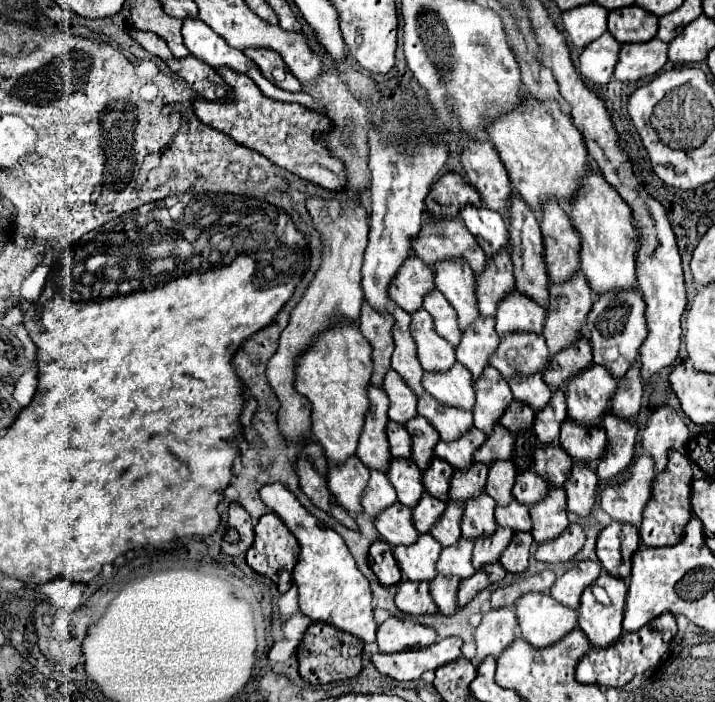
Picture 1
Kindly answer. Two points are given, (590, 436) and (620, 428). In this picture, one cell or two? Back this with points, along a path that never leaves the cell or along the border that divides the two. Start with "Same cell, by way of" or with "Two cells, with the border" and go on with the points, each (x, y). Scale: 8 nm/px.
Two cells, with the border (594, 465), (601, 460), (602, 455), (606, 452), (607, 437), (604, 428), (601, 426)

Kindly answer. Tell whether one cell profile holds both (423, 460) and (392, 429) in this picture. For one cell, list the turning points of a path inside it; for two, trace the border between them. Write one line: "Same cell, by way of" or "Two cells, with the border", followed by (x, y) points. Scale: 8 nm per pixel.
Two cells, with the border (404, 426), (406, 428), (406, 431), (408, 432), (409, 438), (412, 440), (411, 454), (409, 458)

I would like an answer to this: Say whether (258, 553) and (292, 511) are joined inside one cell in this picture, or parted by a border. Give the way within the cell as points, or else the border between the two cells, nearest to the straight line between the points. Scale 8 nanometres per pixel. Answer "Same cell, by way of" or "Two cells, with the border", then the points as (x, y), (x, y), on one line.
Two cells, with the border (270, 512), (275, 513), (282, 520), (282, 523), (286, 525), (290, 533), (298, 541), (299, 555), (292, 573), (293, 583)

